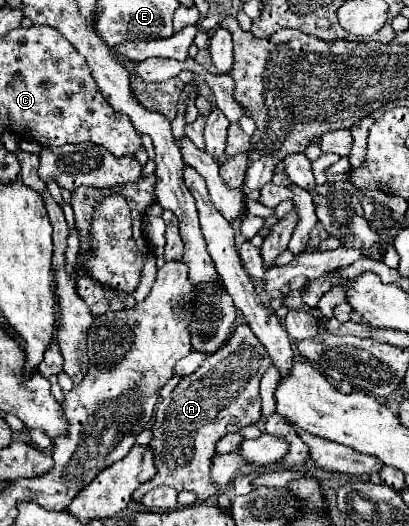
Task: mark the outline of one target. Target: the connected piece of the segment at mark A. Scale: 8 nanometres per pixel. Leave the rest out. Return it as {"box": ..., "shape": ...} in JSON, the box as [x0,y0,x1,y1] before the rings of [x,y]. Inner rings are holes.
{"box":[134,324,270,502],"shape":[[[240,324],[226,340],[226,346],[206,358],[196,372],[184,376],[172,394],[156,406],[152,440],[148,446],[154,450],[154,464],[158,470],[150,482],[136,490],[134,498],[138,500],[156,486],[172,486],[178,492],[190,490],[200,502],[214,496],[220,490],[210,476],[216,442],[226,434],[240,432],[244,426],[260,420],[258,384],[268,366],[270,356],[264,346],[252,334],[250,326]]]}

